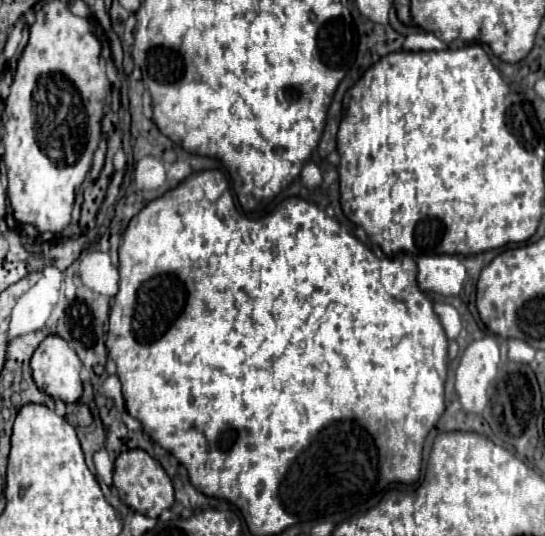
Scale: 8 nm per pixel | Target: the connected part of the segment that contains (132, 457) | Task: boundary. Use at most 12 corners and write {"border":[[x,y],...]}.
{"border":[[143,449],[115,459],[113,485],[137,513],[157,519],[173,485]]}

